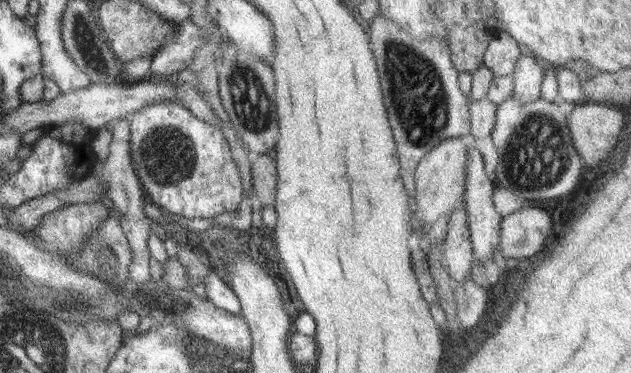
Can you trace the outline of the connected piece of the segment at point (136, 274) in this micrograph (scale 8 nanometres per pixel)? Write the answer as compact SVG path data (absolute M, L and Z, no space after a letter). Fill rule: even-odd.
M130 118L112 122L113 128L110 128L113 137L109 145L110 153L105 162L97 161L91 170L95 177L103 179L103 184L107 188L107 195L113 201L117 213L121 214L120 225L124 230L124 235L128 238L131 250L132 261L129 265L130 278L136 283L144 283L152 279L149 273L150 250L148 247L149 237L153 234L151 229L151 218L145 215L143 211L144 201L147 200L143 190L140 178L136 175L136 169L132 163L130 155Z

